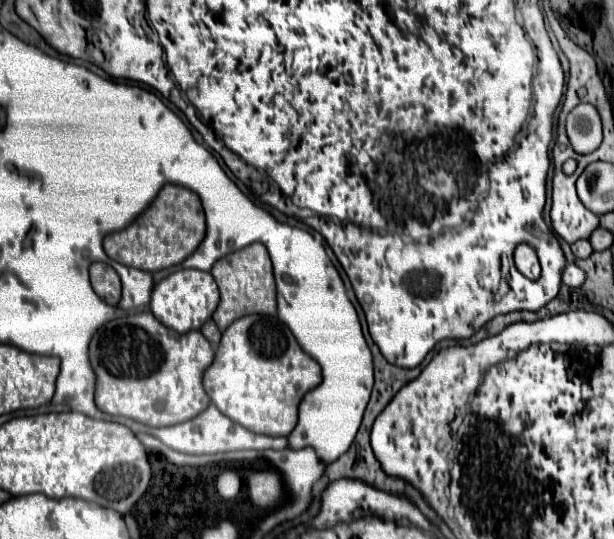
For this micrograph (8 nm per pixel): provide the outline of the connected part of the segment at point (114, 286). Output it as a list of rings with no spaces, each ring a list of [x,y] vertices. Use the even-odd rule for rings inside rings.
[[[105,262],[91,264],[89,274],[91,274],[91,286],[97,292],[97,296],[103,298],[107,304],[117,306],[121,300],[121,278],[119,278],[119,274]]]

